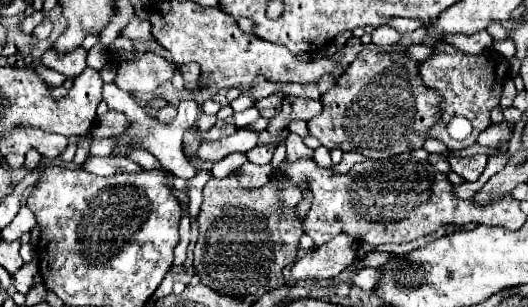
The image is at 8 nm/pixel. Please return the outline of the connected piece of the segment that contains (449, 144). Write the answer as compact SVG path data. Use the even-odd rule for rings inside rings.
M436 42L432 48L434 48L432 56L418 64L422 84L426 88L436 90L442 98L440 100L440 120L430 128L428 138L440 140L448 150L462 150L462 148L472 146L476 142L478 134L490 126L490 112L492 112L492 108L496 108L500 104L504 80L508 76L508 62L502 54L498 54L492 48L484 50L482 54L464 54L448 42ZM454 116L464 116L472 122L472 134L462 142L450 138L450 134L446 132L446 124Z

